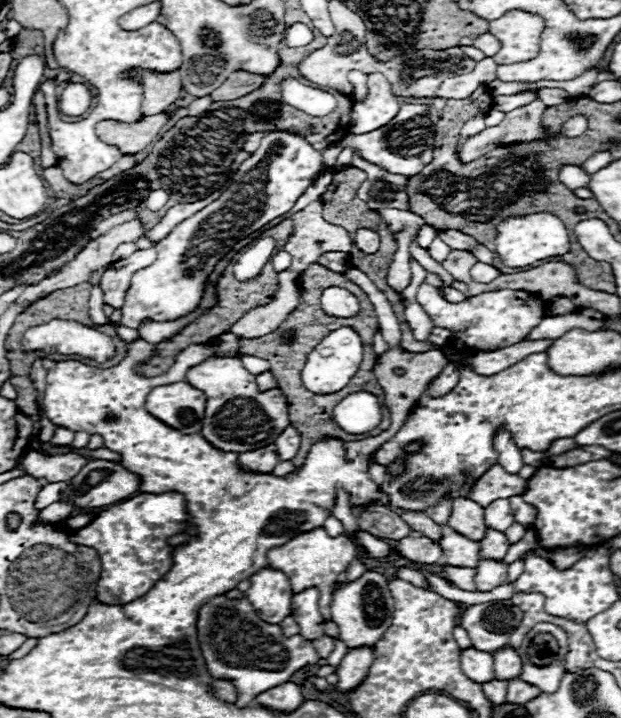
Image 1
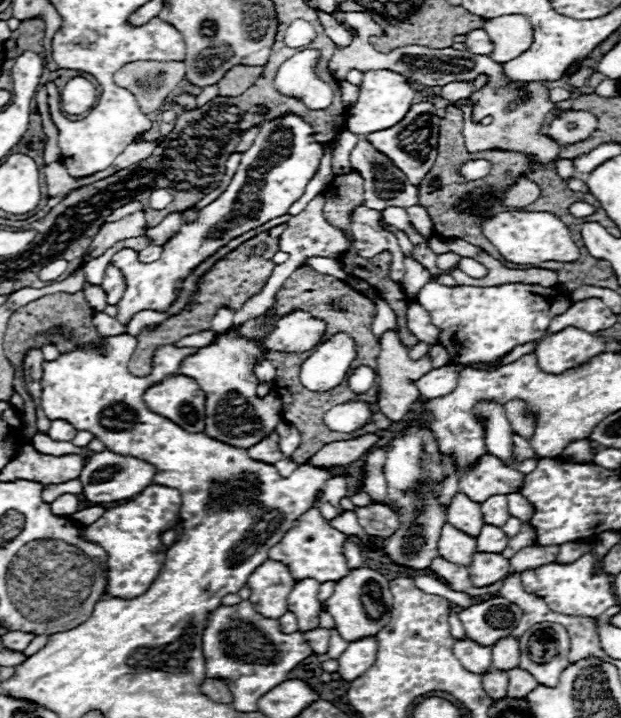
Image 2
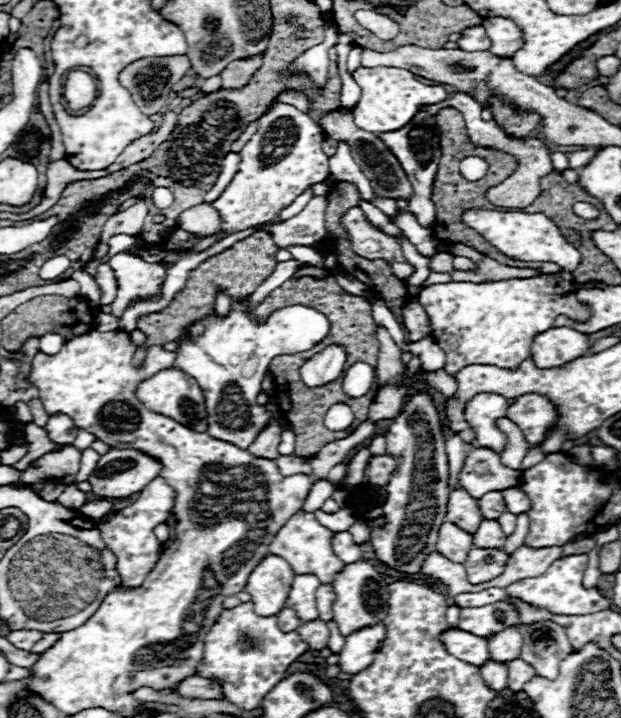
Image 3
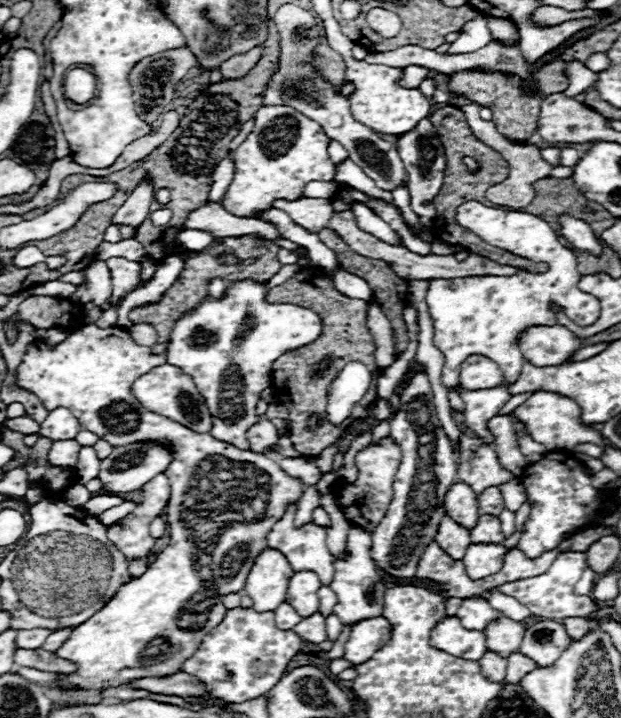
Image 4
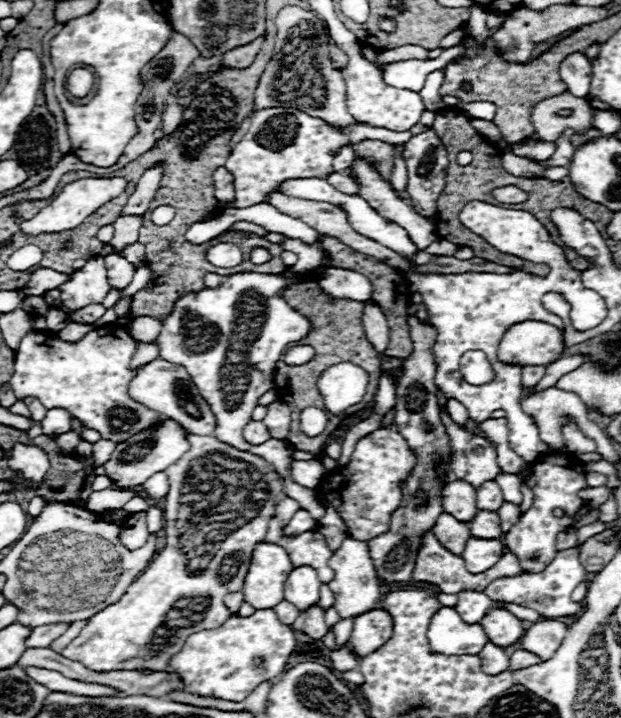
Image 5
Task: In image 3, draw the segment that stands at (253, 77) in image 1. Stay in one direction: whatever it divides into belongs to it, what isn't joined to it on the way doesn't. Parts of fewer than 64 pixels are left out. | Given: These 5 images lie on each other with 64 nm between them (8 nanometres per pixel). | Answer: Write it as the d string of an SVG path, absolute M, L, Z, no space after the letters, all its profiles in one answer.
M262 56L246 58L246 60L234 60L222 70L222 86L224 88L242 88L248 84L250 76L262 66Z

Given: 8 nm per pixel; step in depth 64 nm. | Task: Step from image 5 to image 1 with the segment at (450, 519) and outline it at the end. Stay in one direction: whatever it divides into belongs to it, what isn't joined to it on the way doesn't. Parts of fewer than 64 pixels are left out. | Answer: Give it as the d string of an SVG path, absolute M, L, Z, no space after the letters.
M442 526L442 540L440 540L440 548L444 554L446 564L450 566L464 566L464 568L474 568L480 560L480 546L478 542L458 534L456 530Z

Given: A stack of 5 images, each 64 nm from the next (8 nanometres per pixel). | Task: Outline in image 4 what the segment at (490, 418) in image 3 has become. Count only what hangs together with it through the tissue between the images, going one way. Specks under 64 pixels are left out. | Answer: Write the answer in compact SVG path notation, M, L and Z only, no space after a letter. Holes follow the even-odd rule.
M466 202L458 208L458 224L468 228L470 232L482 236L488 244L512 252L516 256L546 262L550 266L544 274L518 272L516 276L466 276L466 278L434 278L430 280L426 292L426 304L430 308L430 316L434 322L434 346L444 354L442 368L442 384L448 390L456 390L464 404L464 422L470 430L476 432L486 444L494 442L492 434L486 430L486 422L496 416L496 408L506 404L504 400L496 400L496 394L506 392L506 376L510 364L510 342L518 338L518 334L532 324L556 324L556 314L548 310L550 302L556 302L566 308L566 314L578 326L590 326L600 316L600 302L592 294L586 294L578 288L580 274L576 270L574 252L564 248L556 240L556 232L542 218L518 212L518 210L500 210L490 208L480 202ZM470 354L484 354L504 372L504 386L486 388L486 390L466 390L460 384L460 362Z

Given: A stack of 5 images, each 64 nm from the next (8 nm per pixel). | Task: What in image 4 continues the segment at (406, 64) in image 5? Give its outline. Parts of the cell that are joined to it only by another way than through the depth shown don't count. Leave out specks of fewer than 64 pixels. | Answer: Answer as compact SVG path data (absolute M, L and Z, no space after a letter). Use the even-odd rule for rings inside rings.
M478 12L478 18L470 20L470 24L466 24L462 28L460 38L448 48L448 54L466 54L466 52L476 52L480 48L484 48L490 42L492 34L488 30L488 16ZM406 66L406 68L402 68L402 78L398 80L398 84L402 84L402 86L408 86L408 88L418 88L420 86L420 82L428 76L428 70L424 70L424 68L420 68L420 66Z

